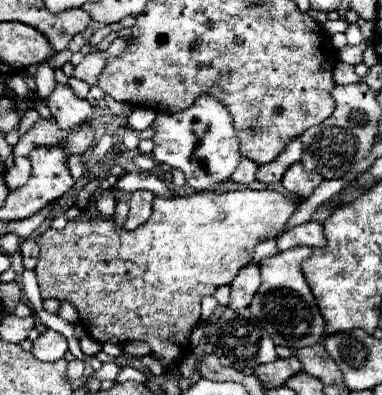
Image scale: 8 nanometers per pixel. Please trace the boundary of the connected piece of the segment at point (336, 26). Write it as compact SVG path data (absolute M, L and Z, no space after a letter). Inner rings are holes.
M338 19L335 21L327 20L323 24L323 29L328 33L328 35L333 35L336 33L345 33L349 27L349 23L345 20Z

